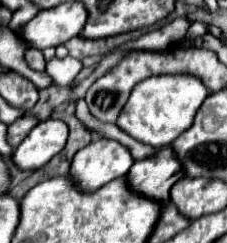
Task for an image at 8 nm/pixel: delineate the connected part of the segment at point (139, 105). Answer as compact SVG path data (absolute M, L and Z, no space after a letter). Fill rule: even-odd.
M193 74L153 76L139 82L133 88L129 102L121 110L117 126L143 144L149 144L153 148L163 148L163 146L169 146L181 132L191 128L193 118L207 96L209 96L209 90L199 76L193 76Z

